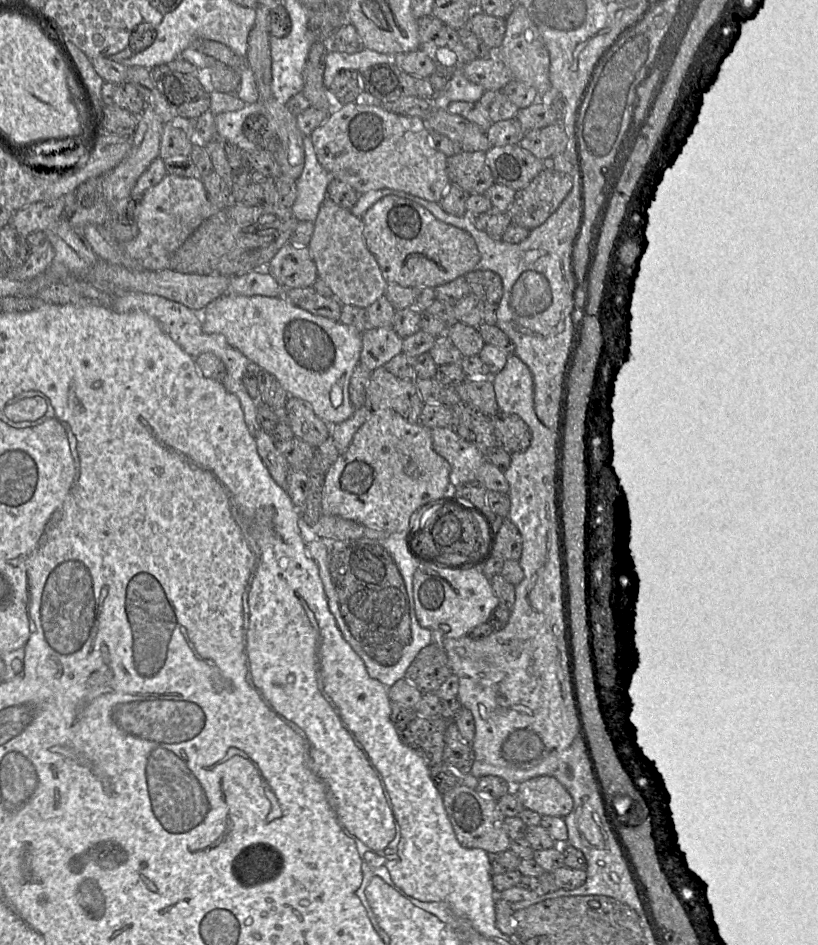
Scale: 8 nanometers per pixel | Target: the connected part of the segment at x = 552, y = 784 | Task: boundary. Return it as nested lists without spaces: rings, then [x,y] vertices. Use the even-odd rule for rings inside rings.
[[[535,777],[512,787],[524,809],[540,816],[566,817],[573,800],[565,787],[553,777]]]

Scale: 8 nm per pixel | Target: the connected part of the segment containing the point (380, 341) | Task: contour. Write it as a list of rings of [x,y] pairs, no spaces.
[[[367,327],[362,333],[360,363],[369,370],[384,367],[402,352],[403,339],[393,328]]]

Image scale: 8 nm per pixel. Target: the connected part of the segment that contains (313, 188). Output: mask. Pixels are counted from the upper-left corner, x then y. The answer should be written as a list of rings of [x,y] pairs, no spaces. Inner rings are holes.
[[[311,135],[303,138],[305,164],[296,180],[297,197],[291,211],[298,221],[314,222],[333,177],[318,162]]]

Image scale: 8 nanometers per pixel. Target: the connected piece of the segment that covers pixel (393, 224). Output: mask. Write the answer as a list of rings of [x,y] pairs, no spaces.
[[[386,196],[376,202],[361,219],[367,248],[378,262],[387,283],[406,288],[434,289],[479,268],[480,252],[473,237],[465,230],[442,222],[411,200]]]

